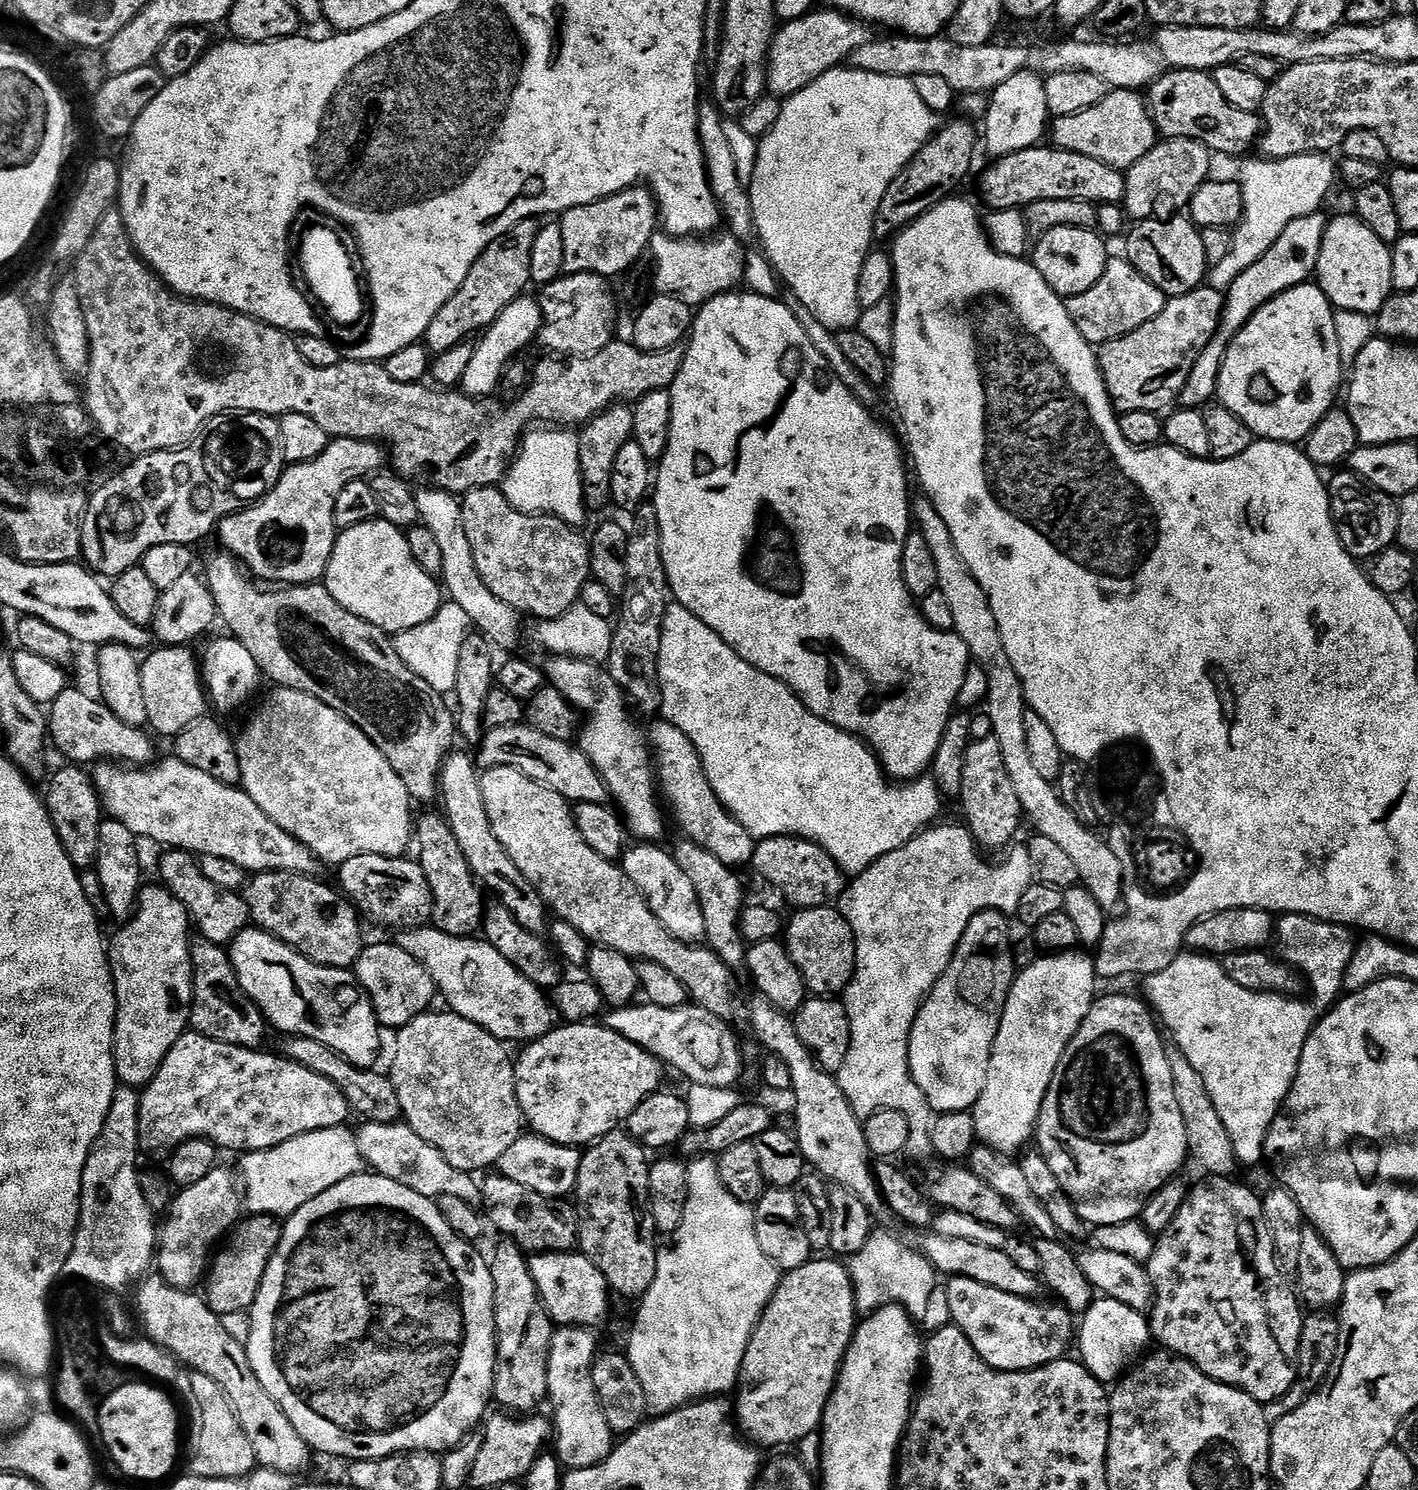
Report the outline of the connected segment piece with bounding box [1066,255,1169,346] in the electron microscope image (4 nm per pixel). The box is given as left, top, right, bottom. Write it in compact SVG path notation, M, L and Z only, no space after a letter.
M1113 255L1109 259L1106 270L1102 270L1102 278L1086 290L1086 294L1074 294L1067 297L1066 303L1070 322L1078 326L1078 334L1086 338L1086 342L1099 346L1114 338L1122 338L1126 334L1134 334L1138 326L1146 326L1168 305L1169 297L1164 295L1150 278L1138 274L1138 270L1123 255Z

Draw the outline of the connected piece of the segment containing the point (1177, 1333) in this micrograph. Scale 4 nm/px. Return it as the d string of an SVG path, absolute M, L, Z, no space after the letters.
M1226 1176L1204 1178L1204 1181L1197 1188L1195 1185L1189 1191L1186 1202L1182 1202L1182 1210L1178 1210L1178 1218L1174 1218L1174 1222L1170 1222L1167 1230L1155 1241L1152 1256L1146 1265L1154 1293L1150 1309L1150 1327L1152 1340L1155 1343L1160 1343L1161 1349L1190 1361L1198 1370L1202 1370L1204 1376L1209 1376L1211 1380L1229 1384L1232 1388L1240 1388L1246 1394L1250 1394L1250 1398L1254 1398L1259 1404L1268 1405L1282 1398L1291 1388L1297 1387L1298 1346L1302 1338L1302 1326L1306 1312L1294 1291L1293 1285L1289 1281L1288 1284L1284 1281L1287 1280L1285 1273L1281 1272L1280 1263L1276 1261L1274 1238L1270 1238L1270 1229L1266 1227L1266 1218L1262 1218L1261 1197L1255 1196L1246 1185L1239 1184L1238 1181L1239 1179Z

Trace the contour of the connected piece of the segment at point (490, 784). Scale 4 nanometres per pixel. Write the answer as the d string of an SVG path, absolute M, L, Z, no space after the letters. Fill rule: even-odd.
M490 768L480 777L482 799L486 802L486 814L490 814L490 826L494 826L494 834L502 846L506 846L506 854L514 858L514 866L530 878L530 882L542 894L545 904L559 919L570 922L577 930L593 944L601 948L618 950L631 956L633 961L649 960L658 962L658 966L670 970L682 986L686 986L691 1003L699 1004L701 1008L710 1010L710 1014L732 1018L736 1012L736 988L732 985L733 969L727 968L714 954L711 948L698 944L687 944L674 938L654 918L650 906L646 906L646 898L630 882L619 863L602 858L602 854L594 854L582 834L578 834L578 826L574 808L569 801L563 800L553 788L534 782L534 778L526 778L516 768Z

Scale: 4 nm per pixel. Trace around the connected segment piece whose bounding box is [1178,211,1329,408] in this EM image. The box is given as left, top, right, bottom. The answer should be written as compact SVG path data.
M1323 211L1294 219L1286 226L1278 241L1249 270L1240 274L1225 293L1223 312L1220 315L1218 330L1207 343L1205 350L1192 364L1186 386L1181 390L1178 402L1184 408L1202 408L1211 403L1216 396L1221 364L1225 350L1234 337L1244 328L1246 322L1267 301L1290 288L1307 283L1315 273L1318 256L1321 254L1322 238L1328 226L1329 217Z

